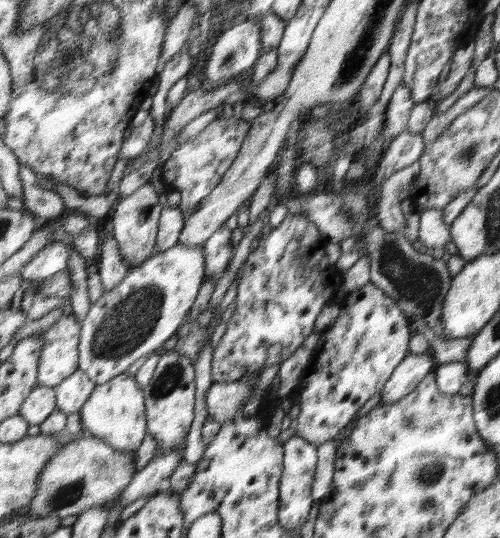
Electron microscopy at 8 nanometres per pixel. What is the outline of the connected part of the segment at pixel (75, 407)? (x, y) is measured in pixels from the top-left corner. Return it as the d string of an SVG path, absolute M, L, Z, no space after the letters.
M82 368L57 385L59 410L72 415L81 411L99 386Z

